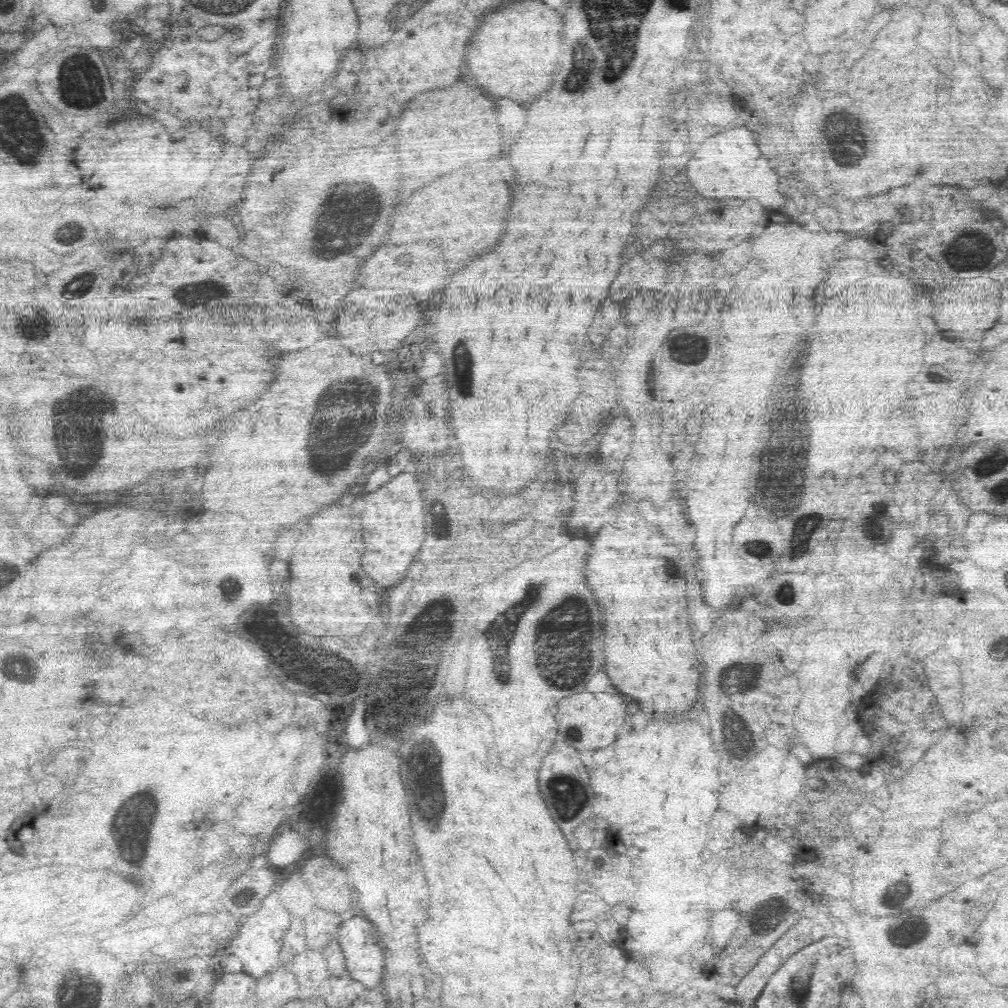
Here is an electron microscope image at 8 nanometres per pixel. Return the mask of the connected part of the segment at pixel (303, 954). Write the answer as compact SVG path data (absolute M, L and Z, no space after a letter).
M307 946L294 956L289 967L299 986L299 1000L316 996L318 988L329 977L322 951Z

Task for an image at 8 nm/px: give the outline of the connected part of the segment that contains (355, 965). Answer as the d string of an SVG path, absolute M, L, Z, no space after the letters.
M353 910L345 916L336 938L345 958L346 976L367 990L379 990L385 956L371 922Z

